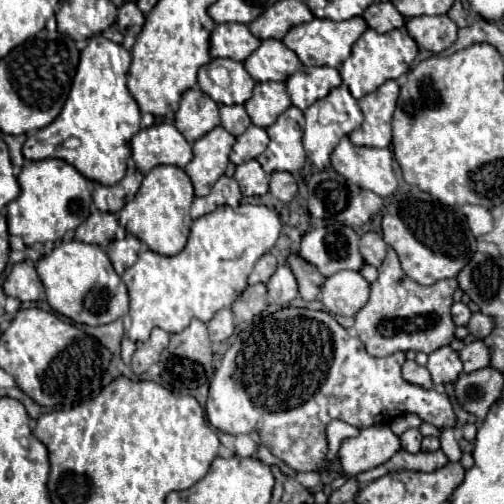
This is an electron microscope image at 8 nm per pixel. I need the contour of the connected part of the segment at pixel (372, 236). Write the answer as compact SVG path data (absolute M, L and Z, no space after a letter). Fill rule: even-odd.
M365 233L361 237L361 243L359 243L359 251L365 259L365 263L373 265L373 267L379 267L385 259L385 251L387 251L387 243L383 241L383 237L379 233Z

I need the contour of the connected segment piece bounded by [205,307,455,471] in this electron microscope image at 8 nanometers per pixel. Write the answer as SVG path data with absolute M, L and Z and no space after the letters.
M285 307L275 311L275 315L257 319L249 329L235 337L209 385L206 417L215 429L223 433L241 435L257 431L261 443L295 471L319 471L327 465L325 427L333 419L341 419L357 429L363 429L371 425L389 425L397 415L413 413L439 429L455 427L455 411L449 395L407 383L401 377L403 363L403 351L385 359L373 359L367 355L365 345L357 337L351 337L347 329L343 329L335 317L325 311Z

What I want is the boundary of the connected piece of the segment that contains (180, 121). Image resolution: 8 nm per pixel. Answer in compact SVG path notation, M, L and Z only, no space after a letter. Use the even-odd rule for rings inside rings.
M199 87L185 91L185 95L181 97L181 103L179 103L179 111L175 115L175 127L185 135L185 139L189 139L189 143L195 143L199 137L209 133L213 127L221 125L217 103L213 99L205 97L207 103L203 107L199 107L197 101L201 97L205 97L205 95Z

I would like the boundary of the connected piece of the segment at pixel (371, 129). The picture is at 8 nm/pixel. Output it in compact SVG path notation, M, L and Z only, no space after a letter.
M387 81L377 91L359 99L359 107L365 115L365 121L357 131L349 135L353 145L365 145L365 147L391 145L391 119L397 97L399 97L399 85L395 81Z

